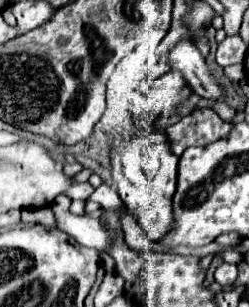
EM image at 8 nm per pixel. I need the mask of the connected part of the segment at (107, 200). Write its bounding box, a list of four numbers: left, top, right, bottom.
[90,183,124,211]

